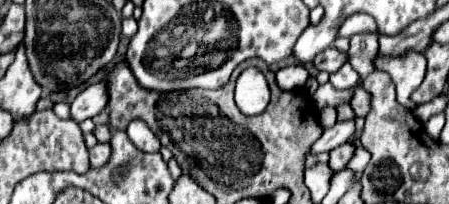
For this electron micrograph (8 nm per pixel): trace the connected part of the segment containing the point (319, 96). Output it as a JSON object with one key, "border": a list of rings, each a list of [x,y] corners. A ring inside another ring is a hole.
{"border":[[[319,85],[319,89],[315,91],[313,95],[313,101],[319,109],[325,107],[325,103],[345,103],[345,101],[351,101],[353,97],[353,89],[343,89],[343,91],[337,91],[333,89],[333,85]]]}

